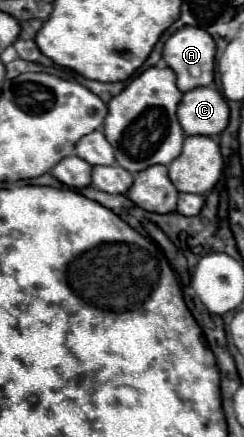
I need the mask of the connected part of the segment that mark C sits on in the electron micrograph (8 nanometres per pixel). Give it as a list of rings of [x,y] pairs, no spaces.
[[[210,86],[190,90],[178,106],[178,122],[186,136],[218,136],[228,126],[228,104]]]

